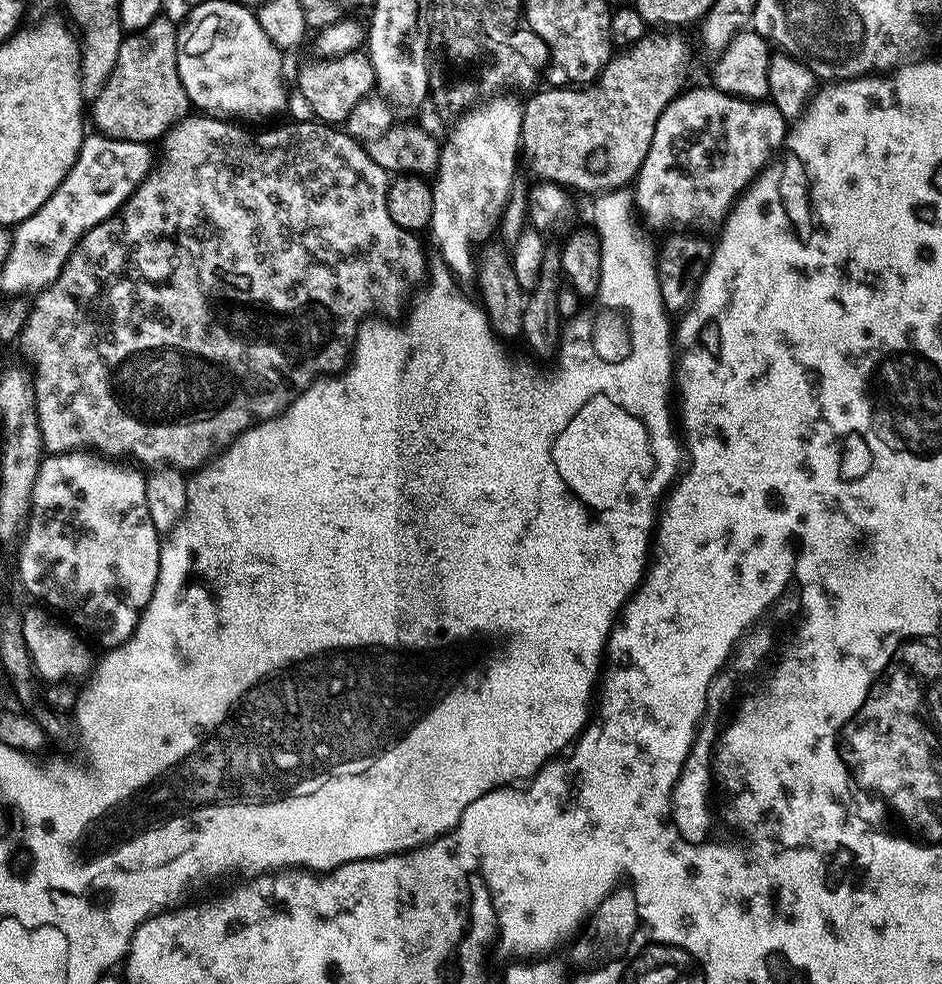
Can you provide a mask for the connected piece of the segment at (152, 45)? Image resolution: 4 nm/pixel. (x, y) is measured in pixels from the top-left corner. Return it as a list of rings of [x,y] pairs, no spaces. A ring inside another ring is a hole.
[[[161,14],[142,30],[125,35],[112,73],[90,104],[90,120],[96,123],[99,135],[148,144],[159,141],[172,125],[189,115],[188,95],[178,78],[178,28],[166,16]]]

